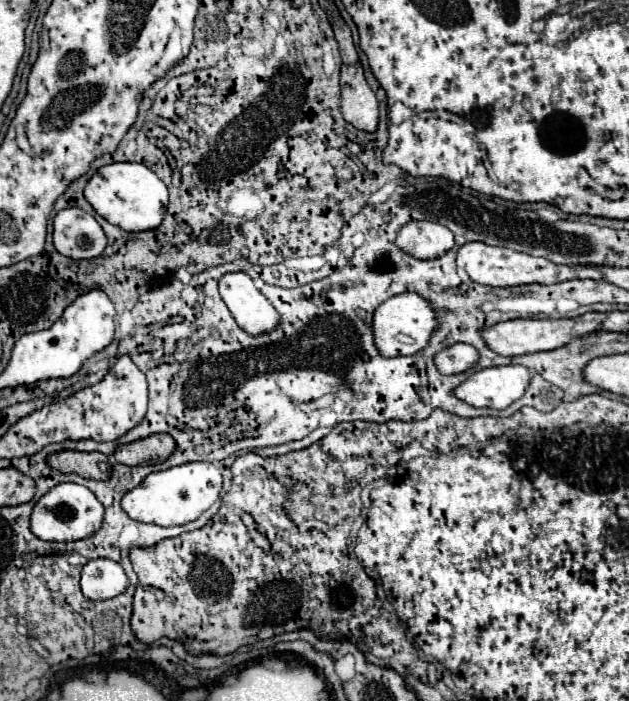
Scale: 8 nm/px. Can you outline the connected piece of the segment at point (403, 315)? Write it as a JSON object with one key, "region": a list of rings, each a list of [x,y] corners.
{"region":[[[401,293],[385,303],[381,303],[375,309],[373,315],[373,337],[375,337],[375,347],[383,357],[399,357],[399,355],[415,355],[421,351],[431,337],[431,331],[435,329],[435,315],[431,305],[417,297],[415,293]]]}

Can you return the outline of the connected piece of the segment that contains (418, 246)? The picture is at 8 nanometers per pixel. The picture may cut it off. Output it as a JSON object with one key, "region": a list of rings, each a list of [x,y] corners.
{"region":[[[409,221],[397,233],[395,243],[415,259],[437,259],[455,245],[453,233],[435,221]]]}

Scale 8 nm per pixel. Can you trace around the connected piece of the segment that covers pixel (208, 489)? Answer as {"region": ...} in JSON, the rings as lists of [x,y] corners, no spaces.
{"region":[[[193,461],[165,471],[149,473],[139,487],[131,489],[123,497],[121,507],[135,521],[171,527],[171,525],[183,525],[195,521],[203,511],[207,511],[219,499],[219,493],[221,493],[219,469],[213,463]]]}

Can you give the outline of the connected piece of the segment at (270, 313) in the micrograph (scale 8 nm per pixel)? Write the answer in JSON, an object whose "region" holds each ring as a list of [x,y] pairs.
{"region":[[[225,273],[219,279],[219,293],[237,325],[247,333],[267,333],[279,323],[277,311],[253,285],[253,279],[247,273]]]}

